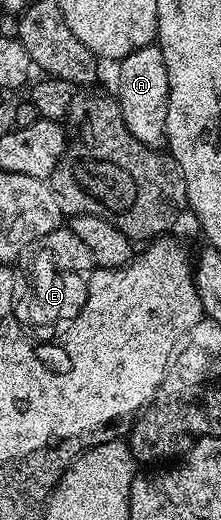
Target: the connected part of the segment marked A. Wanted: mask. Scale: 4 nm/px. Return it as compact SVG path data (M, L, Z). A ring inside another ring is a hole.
M150 45L143 49L135 49L125 59L120 60L117 71L117 91L115 98L119 109L123 113L123 121L127 121L127 127L131 137L135 141L143 141L143 145L158 149L166 146L165 130L167 129L167 101L169 100L169 82L167 81L167 65L163 65L163 53L160 47Z

